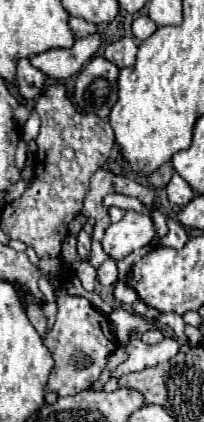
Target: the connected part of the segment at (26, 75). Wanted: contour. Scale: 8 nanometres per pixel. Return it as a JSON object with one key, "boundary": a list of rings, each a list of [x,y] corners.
{"boundary":[[[19,59],[17,63],[17,87],[25,99],[37,99],[45,85],[45,75],[35,69],[29,59]]]}

